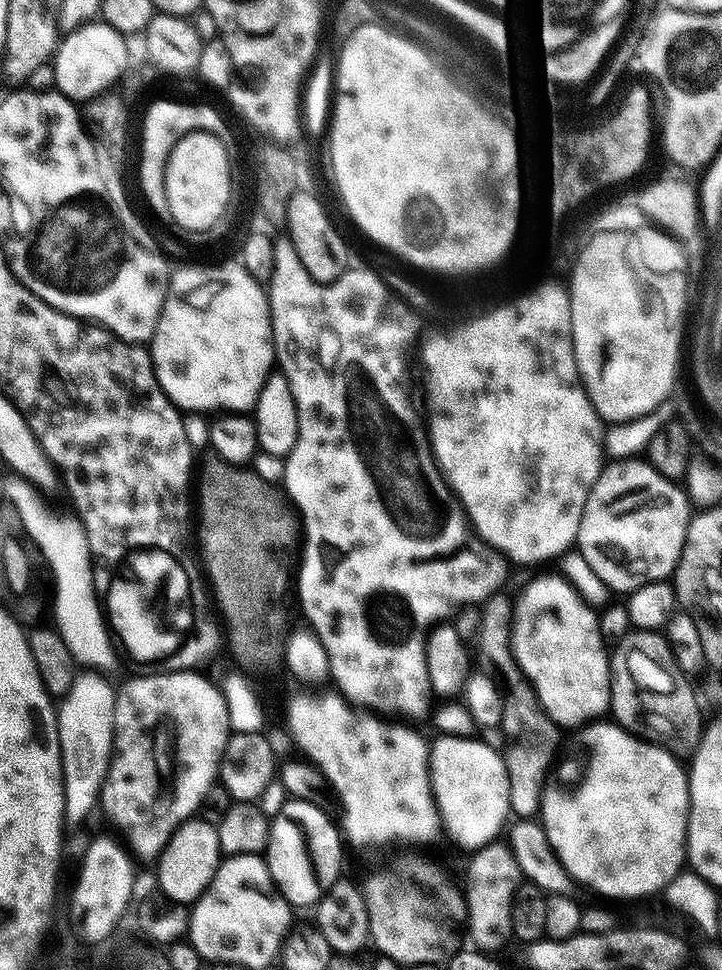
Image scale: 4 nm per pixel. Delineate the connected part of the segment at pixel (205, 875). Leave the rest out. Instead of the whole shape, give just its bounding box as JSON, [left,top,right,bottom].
[154,818,222,906]

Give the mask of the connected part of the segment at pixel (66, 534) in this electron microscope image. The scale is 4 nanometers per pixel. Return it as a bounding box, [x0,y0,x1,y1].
[3,478,117,674]

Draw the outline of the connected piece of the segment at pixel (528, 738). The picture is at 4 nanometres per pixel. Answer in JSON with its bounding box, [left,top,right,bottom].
[474,594,562,818]

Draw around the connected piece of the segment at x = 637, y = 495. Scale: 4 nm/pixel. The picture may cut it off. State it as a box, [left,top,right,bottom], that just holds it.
[576,458,690,594]

